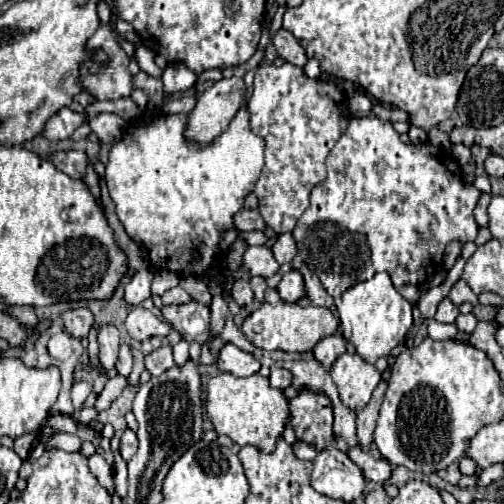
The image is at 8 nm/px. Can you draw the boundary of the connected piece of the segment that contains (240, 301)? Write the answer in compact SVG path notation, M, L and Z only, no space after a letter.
M236 280L234 282L234 288L232 288L232 298L236 300L236 304L240 308L252 304L254 302L254 292L250 288L250 282L248 280Z

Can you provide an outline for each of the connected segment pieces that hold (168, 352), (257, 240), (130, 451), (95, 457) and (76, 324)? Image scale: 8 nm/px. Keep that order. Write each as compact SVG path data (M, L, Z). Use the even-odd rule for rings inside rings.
M162 346L162 348L158 348L146 356L146 370L152 376L158 376L172 366L174 366L174 360L172 360L172 348L170 346Z
M240 232L240 236L250 244L250 246L262 246L268 242L264 232Z
M128 428L128 430L124 430L124 434L122 434L122 438L120 438L120 454L122 454L122 458L128 462L128 460L136 454L136 450L138 450L138 438L136 438L136 434Z
M92 454L88 458L88 466L90 466L92 474L98 478L98 482L112 494L114 492L114 478L112 478L112 472L110 472L110 466L106 464L106 460L100 454Z
M78 308L78 310L68 310L64 312L64 326L66 330L74 336L74 338L86 338L88 336L88 330L92 328L94 324L94 316L88 308Z

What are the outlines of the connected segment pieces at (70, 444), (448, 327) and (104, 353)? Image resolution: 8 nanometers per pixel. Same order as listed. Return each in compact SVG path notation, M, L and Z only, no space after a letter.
M56 434L56 436L52 436L48 442L46 442L46 448L60 448L60 450L70 450L70 452L74 452L74 450L80 450L82 448L82 440L78 438L78 436L74 436L74 434Z
M436 320L428 322L428 334L432 340L450 340L454 338L458 332L458 328L454 324L440 324Z
M104 326L98 328L98 344L100 344L100 352L98 352L98 360L102 370L112 370L116 360L118 360L118 330L114 326Z

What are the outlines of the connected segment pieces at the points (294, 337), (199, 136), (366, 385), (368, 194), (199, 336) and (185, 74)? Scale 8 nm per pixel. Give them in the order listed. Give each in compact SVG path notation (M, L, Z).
M278 302L278 304L262 304L258 310L254 310L242 324L240 328L246 338L262 348L262 350L284 350L284 352L310 352L314 350L314 344L326 336L334 336L338 332L338 318L322 306L300 306L300 304L288 304L288 302Z
M222 78L198 96L196 108L190 112L186 136L198 144L212 142L222 134L236 112L246 104L246 84L242 78Z
M348 352L336 360L330 374L338 388L342 404L354 410L362 410L368 404L372 390L382 380L374 364L362 360L358 354L348 354Z
M374 114L350 120L346 132L330 150L326 168L326 182L312 190L310 206L300 216L292 234L296 238L298 254L308 268L318 274L332 298L338 298L350 286L372 278L376 272L388 272L396 288L404 284L424 284L432 272L442 268L444 248L452 240L458 240L460 244L476 240L478 224L474 220L474 206L480 198L480 190L462 180L456 160L432 144L404 144L390 122L384 122Z
M188 302L182 306L164 306L162 314L166 322L172 324L174 330L182 334L188 342L204 344L208 340L210 330L210 308L198 302Z
M170 62L162 74L162 82L164 82L164 92L168 96L180 94L198 82L198 74L186 68L186 64L182 62Z

